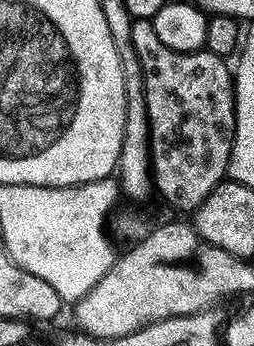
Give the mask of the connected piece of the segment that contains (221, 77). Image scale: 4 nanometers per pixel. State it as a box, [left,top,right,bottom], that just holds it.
[132,21,238,216]

